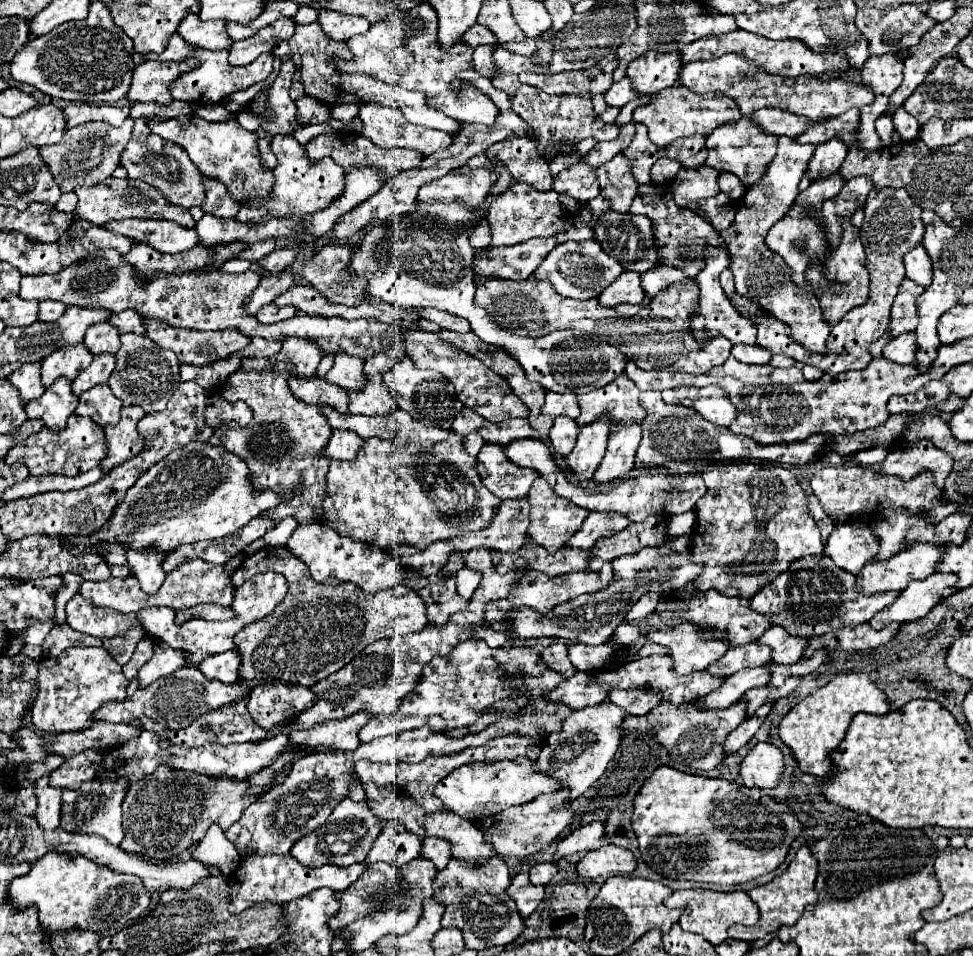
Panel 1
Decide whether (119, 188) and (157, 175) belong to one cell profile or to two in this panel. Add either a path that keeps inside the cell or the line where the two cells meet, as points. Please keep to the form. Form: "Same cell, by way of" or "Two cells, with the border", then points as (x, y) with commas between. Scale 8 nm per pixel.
Two cells, with the border (127, 176), (134, 179), (142, 179), (149, 186), (160, 191), (170, 203), (189, 209)

